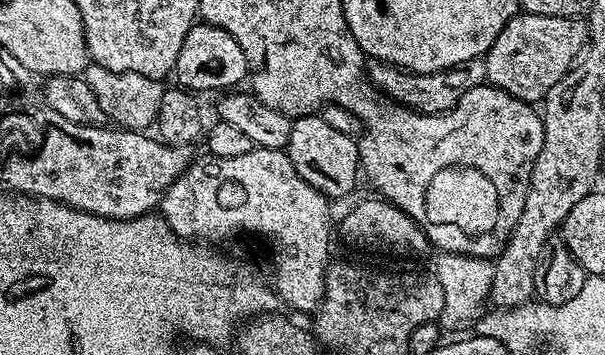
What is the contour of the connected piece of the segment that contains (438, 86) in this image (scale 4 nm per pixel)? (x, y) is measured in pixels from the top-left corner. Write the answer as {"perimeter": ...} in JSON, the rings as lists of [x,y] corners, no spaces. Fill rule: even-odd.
{"perimeter":[[[370,59],[367,64],[369,83],[380,92],[396,100],[398,104],[413,109],[414,112],[439,114],[451,110],[461,102],[463,94],[482,87],[486,83],[484,59],[468,60],[459,66],[451,66],[438,72],[407,72],[394,64],[386,64],[383,60]]]}

